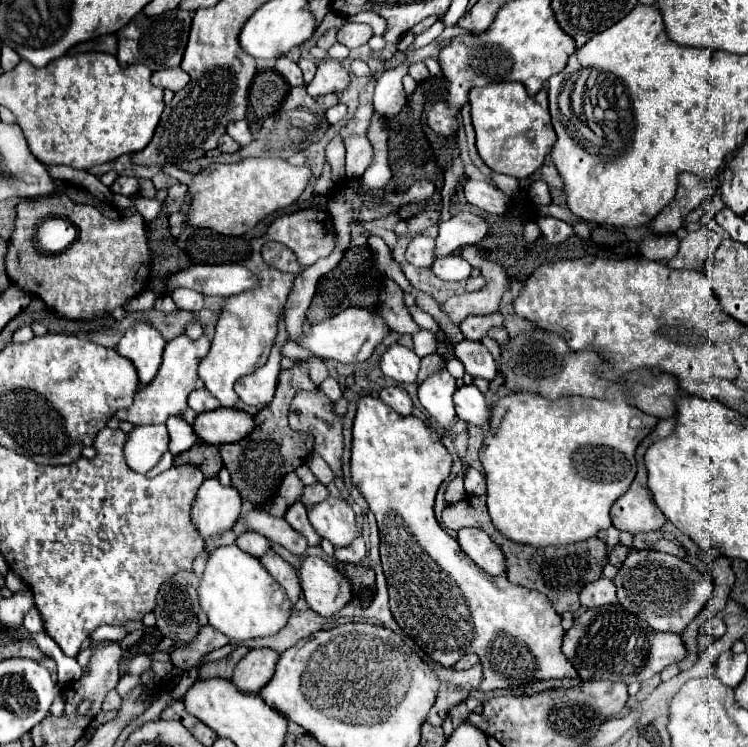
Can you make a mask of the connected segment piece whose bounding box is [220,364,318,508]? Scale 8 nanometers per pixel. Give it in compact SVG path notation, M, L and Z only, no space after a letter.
M296 364L288 370L282 370L274 400L254 416L256 420L254 432L236 444L220 446L224 466L230 470L232 476L232 486L240 492L242 500L252 502L256 508L264 506L276 494L282 476L304 464L308 454L312 452L314 436L306 436L306 432L294 432L288 426L288 412L294 396L298 394L298 390L310 390L310 388L318 386L310 380L306 366Z

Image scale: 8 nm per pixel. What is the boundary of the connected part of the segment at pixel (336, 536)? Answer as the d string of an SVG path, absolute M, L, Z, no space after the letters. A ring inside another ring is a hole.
M328 496L324 502L308 506L308 518L316 532L334 546L348 546L358 532L354 510L342 498Z

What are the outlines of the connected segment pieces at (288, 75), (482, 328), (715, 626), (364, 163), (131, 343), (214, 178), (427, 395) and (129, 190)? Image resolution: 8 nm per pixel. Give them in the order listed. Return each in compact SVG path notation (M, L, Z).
M282 56L282 58L278 58L278 62L276 62L276 70L292 84L292 86L304 86L304 78L302 78L302 70L298 68L298 64L296 62L292 62L292 60L288 60L286 56Z
M494 312L490 316L468 316L468 320L462 320L462 334L468 340L480 340L488 334L492 326L502 326L502 314Z
M712 616L712 618L706 620L706 624L700 628L700 632L714 636L714 638L720 638L726 632L726 624L724 624L722 616Z
M348 136L344 138L346 144L346 176L348 178L360 178L364 170L372 164L374 152L372 144L366 136Z
M136 322L120 338L116 352L124 358L130 358L140 376L140 386L146 386L154 380L162 364L164 344L166 340L160 336L156 328L152 328L148 322Z
M246 158L236 164L210 164L198 174L188 174L176 165L166 164L163 172L188 186L192 200L188 202L186 224L210 228L226 236L240 236L268 214L294 204L312 176L308 166L292 166L280 158Z
M446 368L428 376L418 386L418 398L420 398L422 406L444 428L456 420L454 402L452 402L454 392L456 392L456 380Z
M118 176L114 180L114 184L110 186L110 190L114 194L122 194L122 196L136 196L138 194L138 178L128 178L128 176Z

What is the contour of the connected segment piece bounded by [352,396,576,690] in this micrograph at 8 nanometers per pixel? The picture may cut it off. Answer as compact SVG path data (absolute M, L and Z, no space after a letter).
M362 396L358 400L358 412L356 412L356 420L354 420L354 428L352 428L354 440L352 440L352 482L354 486L362 492L362 496L366 498L370 512L376 516L378 528L380 528L380 558L382 558L382 568L386 574L386 582L388 582L388 590L390 590L390 608L392 614L396 618L396 622L400 624L400 628L414 638L414 642L434 660L440 662L442 666L454 666L466 652L474 652L480 656L480 662L484 666L484 678L482 678L482 690L494 690L494 688L508 688L512 686L520 686L524 682L532 682L532 680L544 680L544 678L576 678L574 666L566 660L566 656L562 654L560 646L562 646L562 636L564 630L560 626L560 616L556 614L556 610L552 608L550 600L546 600L546 596L542 596L540 592L528 590L528 588L520 588L508 582L508 578L492 578L486 572L482 572L482 568L478 568L460 548L458 540L452 538L450 534L446 534L440 524L434 518L434 496L438 492L438 486L450 476L452 470L452 456L450 452L444 448L440 434L426 426L420 418L416 416L398 416L398 412L394 412L390 406L382 404L380 398L374 396Z

